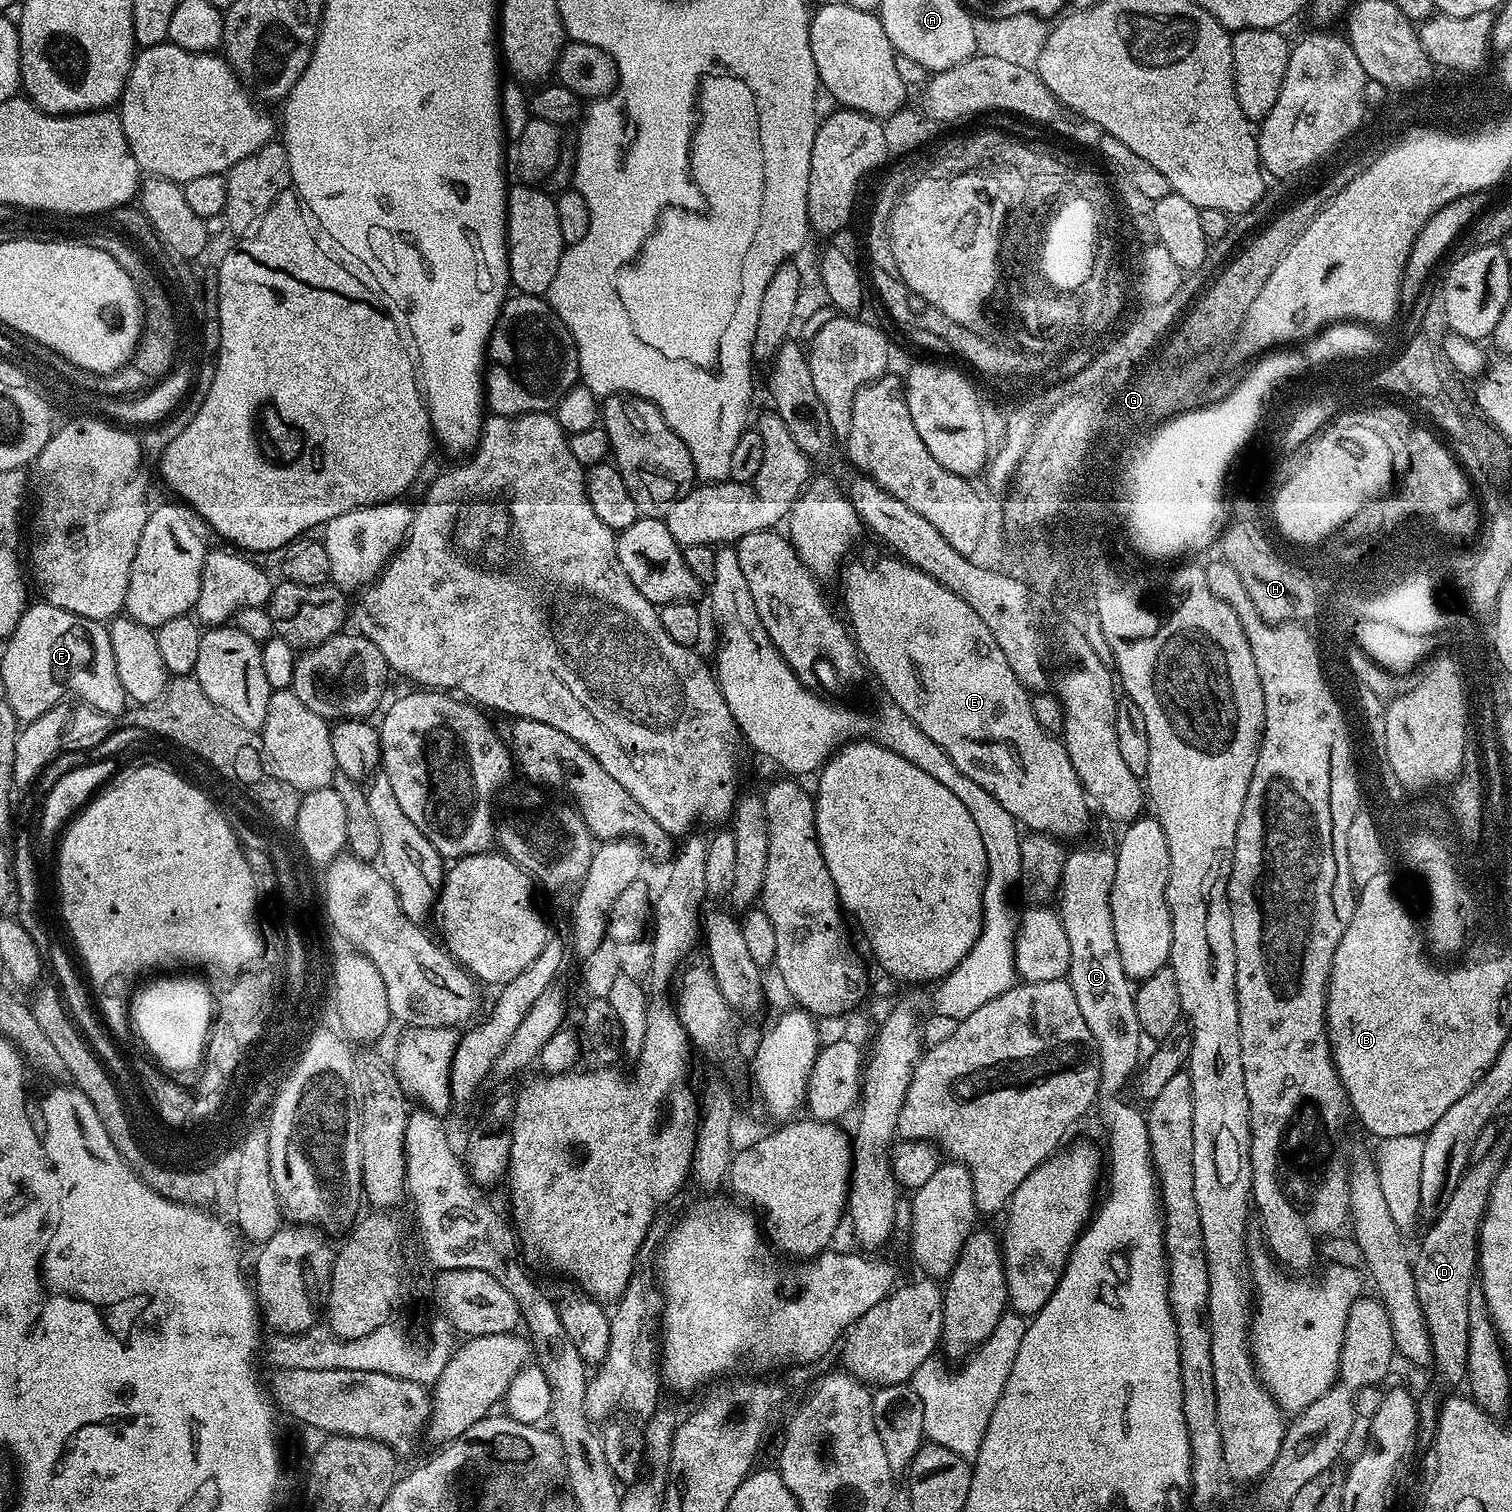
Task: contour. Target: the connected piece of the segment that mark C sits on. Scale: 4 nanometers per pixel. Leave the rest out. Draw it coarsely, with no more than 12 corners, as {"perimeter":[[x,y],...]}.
{"perimeter":[[1116,853],[1064,857],[1066,977],[1101,1095],[1141,1067],[1133,981],[1114,942]]}

